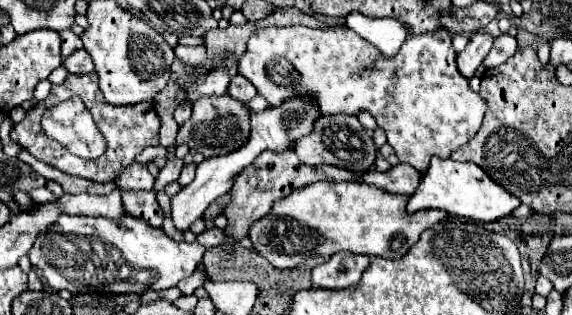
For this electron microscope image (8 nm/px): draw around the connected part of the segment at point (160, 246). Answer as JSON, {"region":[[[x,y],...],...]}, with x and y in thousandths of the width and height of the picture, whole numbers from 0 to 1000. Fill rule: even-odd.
{"region":[[[105,676],[101,702],[91,708],[91,721],[70,733],[63,752],[63,771],[56,778],[49,816],[56,848],[70,854],[77,867],[77,886],[94,924],[122,924],[129,937],[136,930],[238,930],[248,937],[252,924],[280,924],[294,911],[308,911],[315,886],[332,879],[346,835],[353,829],[357,784],[339,771],[308,771],[297,759],[283,727],[273,727],[259,714],[252,695],[238,695],[227,683],[213,683],[210,695],[161,695],[157,683],[112,683]],[[143,759],[161,759],[157,778],[143,778]]]}

